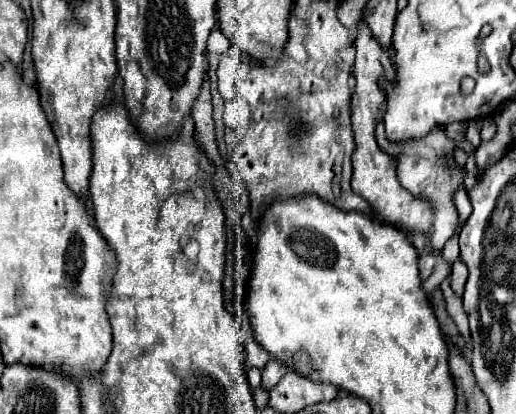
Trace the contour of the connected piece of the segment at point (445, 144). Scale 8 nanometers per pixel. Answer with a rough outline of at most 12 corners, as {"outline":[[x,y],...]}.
{"outline":[[441,127],[391,143],[375,139],[397,161],[397,181],[431,203],[433,251],[463,227],[455,189],[465,167]]}

